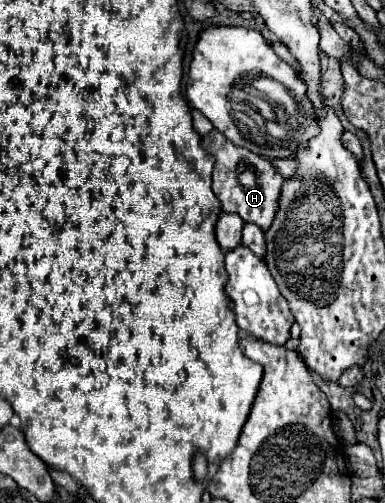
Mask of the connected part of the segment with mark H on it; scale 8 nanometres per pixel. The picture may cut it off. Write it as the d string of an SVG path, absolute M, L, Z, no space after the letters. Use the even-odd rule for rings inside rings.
M208 132L202 138L202 146L216 156L214 174L212 174L212 192L222 204L222 212L234 212L244 222L258 224L260 230L268 230L276 216L276 200L280 200L280 188L284 178L280 172L262 156L234 146L222 132ZM246 172L252 172L252 178L246 178Z

